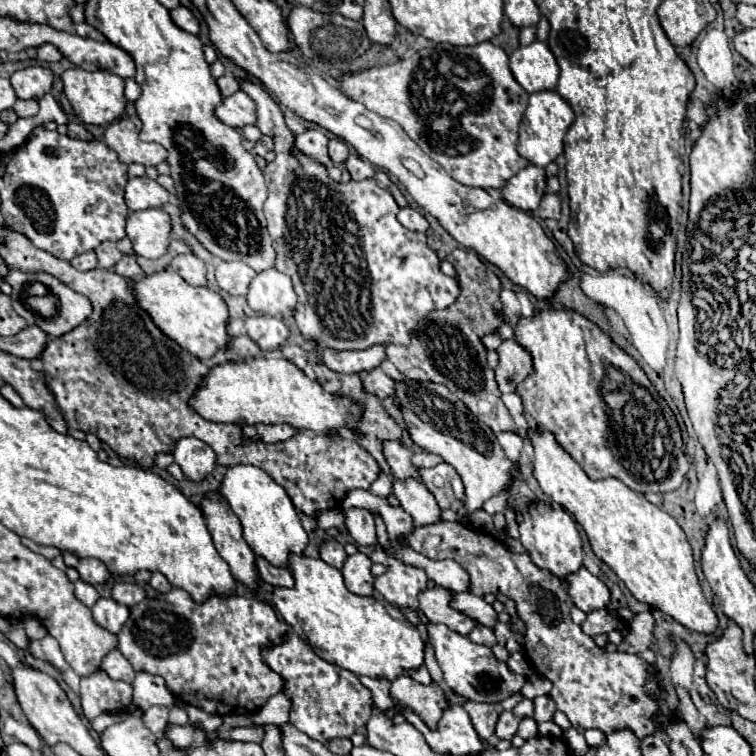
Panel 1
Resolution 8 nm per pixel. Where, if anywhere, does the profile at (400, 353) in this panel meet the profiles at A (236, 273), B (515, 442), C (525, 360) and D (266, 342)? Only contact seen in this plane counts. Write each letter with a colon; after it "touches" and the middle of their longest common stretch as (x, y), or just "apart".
A: apart
B: touches (506, 430)
C: touches (496, 382)
D: apart

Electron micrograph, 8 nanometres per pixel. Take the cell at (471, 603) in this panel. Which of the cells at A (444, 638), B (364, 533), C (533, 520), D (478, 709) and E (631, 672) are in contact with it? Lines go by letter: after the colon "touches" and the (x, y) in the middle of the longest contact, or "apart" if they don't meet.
A: apart
B: apart
C: apart
D: apart
E: touches (475, 594)

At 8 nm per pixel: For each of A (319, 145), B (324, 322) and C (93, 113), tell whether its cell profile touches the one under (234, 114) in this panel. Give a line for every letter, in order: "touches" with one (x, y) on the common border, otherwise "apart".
A: apart
B: touches (252, 100)
C: apart

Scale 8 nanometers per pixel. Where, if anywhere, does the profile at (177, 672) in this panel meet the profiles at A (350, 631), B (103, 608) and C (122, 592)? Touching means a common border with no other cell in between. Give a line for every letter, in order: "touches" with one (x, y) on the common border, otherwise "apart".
A: touches (287, 623)
B: touches (125, 622)
C: touches (140, 601)

